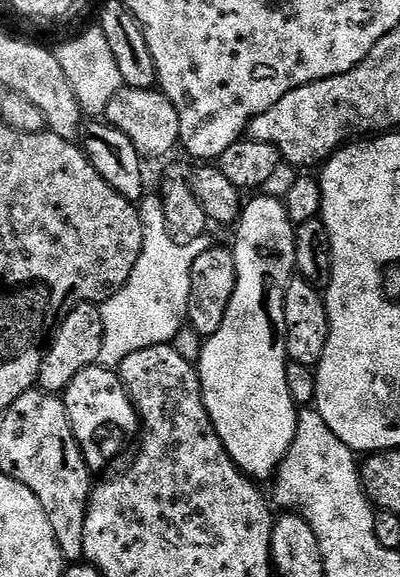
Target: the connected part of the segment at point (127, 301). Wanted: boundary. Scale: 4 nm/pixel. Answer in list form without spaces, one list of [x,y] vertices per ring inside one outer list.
[[[142,197],[139,202],[141,223],[145,229],[145,239],[139,260],[135,260],[135,268],[129,279],[110,298],[106,298],[101,306],[103,352],[101,353],[100,365],[110,368],[120,367],[121,362],[127,360],[127,356],[131,356],[131,352],[139,352],[143,348],[151,348],[152,346],[170,345],[174,341],[173,337],[181,329],[186,329],[189,317],[189,297],[191,296],[191,268],[198,256],[207,252],[211,245],[210,239],[207,240],[208,237],[202,236],[182,241],[182,246],[176,246],[169,239],[171,229],[165,221],[164,208],[160,197],[149,197]]]

